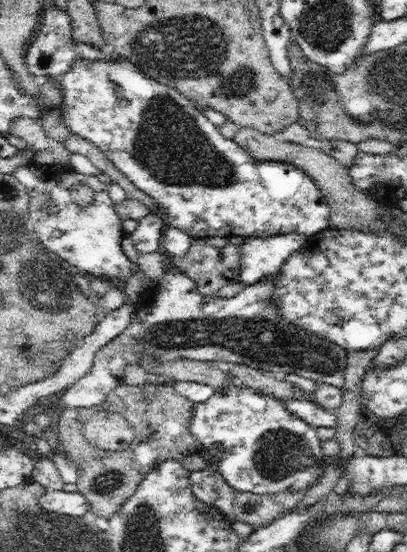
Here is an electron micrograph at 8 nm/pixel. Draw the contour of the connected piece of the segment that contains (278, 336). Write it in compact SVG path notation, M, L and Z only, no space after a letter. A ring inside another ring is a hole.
M168 266L168 269L163 276L158 280L155 286L151 287L151 298L150 307L145 311L143 307L138 304L136 307L136 316L133 320L131 320L131 324L127 327L123 332L120 332L115 338L112 338L103 348L100 348L93 360L93 366L90 368L90 371L76 380L69 388L64 390L64 393L60 397L60 404L63 408L67 407L83 407L86 410L95 410L100 406L105 399L107 398L108 392L111 392L119 383L123 381L123 370L125 370L125 366L129 366L129 364L135 364L144 362L144 357L146 356L146 360L148 362L173 362L173 360L179 360L179 358L189 359L189 360L201 360L201 361L214 361L230 364L245 364L250 366L251 368L257 368L261 371L271 370L277 375L284 376L285 374L296 374L297 376L303 376L314 380L315 382L327 383L333 385L341 390L343 390L344 383L344 372L347 366L348 361L348 353L344 348L341 348L339 345L331 342L331 340L326 339L325 337L320 337L319 335L315 335L313 332L309 332L295 324L288 324L286 320L283 319L283 316L280 316L278 308L273 302L273 294L275 294L275 285L271 283L271 281L259 281L258 283L253 283L252 285L246 286L244 290L237 293L232 298L222 298L219 295L213 296L205 296L201 294L197 288L191 283L191 278L186 275L186 273L182 273L177 268L171 268Z

